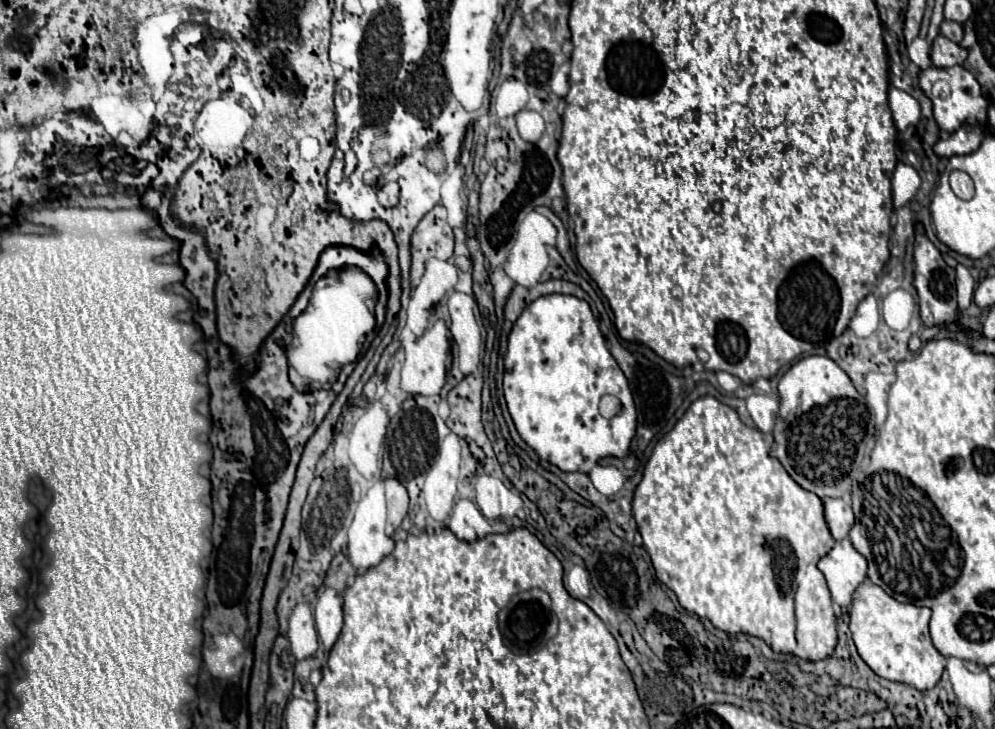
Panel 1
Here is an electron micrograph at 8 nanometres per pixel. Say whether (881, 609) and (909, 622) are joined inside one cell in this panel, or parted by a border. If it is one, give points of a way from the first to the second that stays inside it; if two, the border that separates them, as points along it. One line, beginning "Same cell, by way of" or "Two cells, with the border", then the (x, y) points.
Same cell, by way of (897, 612)

